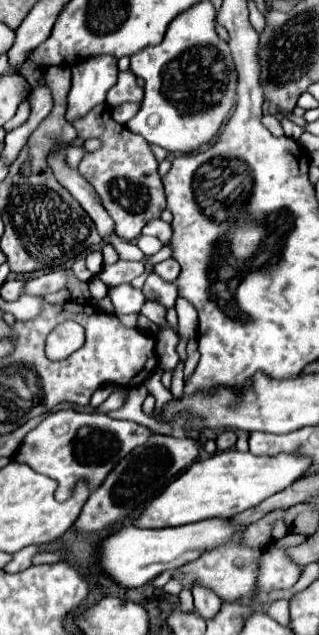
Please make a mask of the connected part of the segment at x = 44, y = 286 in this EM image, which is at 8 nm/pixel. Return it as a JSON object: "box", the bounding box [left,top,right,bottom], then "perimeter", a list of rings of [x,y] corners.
{"box":[27,270,67,296],"perimeter":[[[51,270],[51,273],[39,278],[33,278],[27,282],[27,294],[37,294],[37,296],[45,296],[51,292],[59,292],[61,288],[66,288],[67,273],[64,270]]]}

